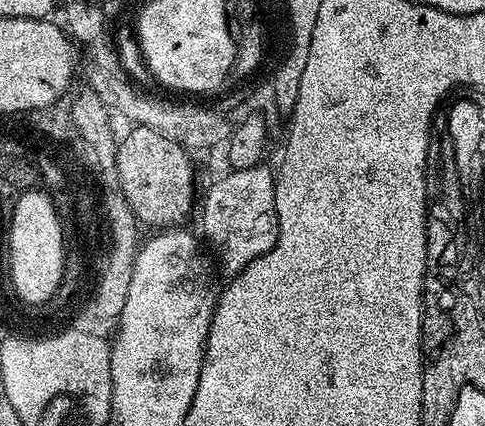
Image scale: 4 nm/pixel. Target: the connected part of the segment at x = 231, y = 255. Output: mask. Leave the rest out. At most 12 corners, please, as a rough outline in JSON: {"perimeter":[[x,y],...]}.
{"perimeter":[[267,164],[211,182],[202,229],[231,277],[275,246]]}

